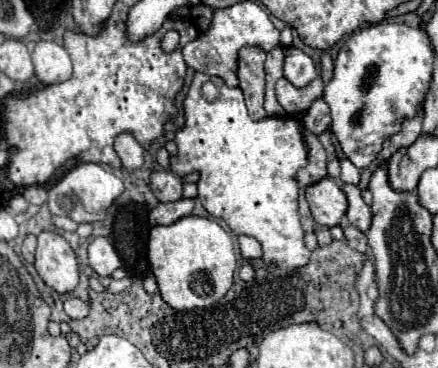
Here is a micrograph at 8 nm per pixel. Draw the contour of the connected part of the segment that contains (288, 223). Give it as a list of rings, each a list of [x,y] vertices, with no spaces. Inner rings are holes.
[[[196,73],[188,95],[182,103],[184,107],[184,129],[176,131],[176,145],[178,153],[170,155],[170,167],[178,177],[184,177],[192,171],[200,173],[198,179],[198,199],[206,207],[206,211],[214,217],[220,217],[228,223],[234,235],[250,235],[258,239],[262,245],[262,261],[266,265],[274,263],[280,269],[300,269],[308,265],[310,251],[304,245],[304,229],[300,225],[300,211],[298,211],[298,181],[296,171],[302,169],[308,161],[308,149],[304,143],[304,125],[300,119],[292,115],[282,117],[264,117],[260,121],[250,119],[244,95],[240,87],[228,87],[220,77],[208,77],[204,73]],[[212,79],[218,89],[218,101],[198,101],[198,91],[204,81]]]

